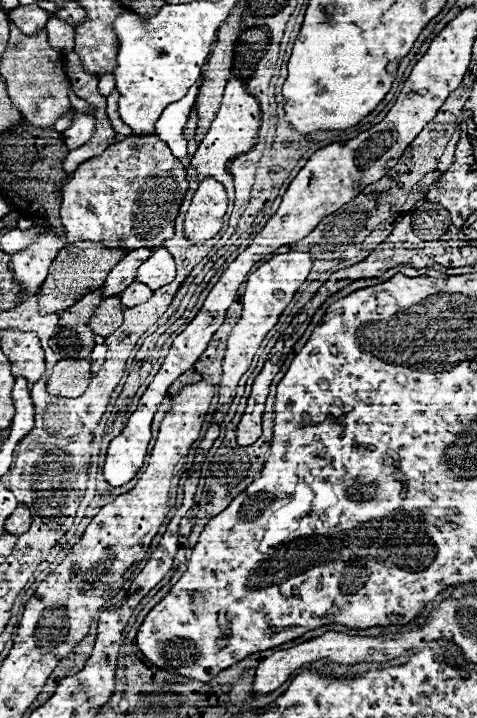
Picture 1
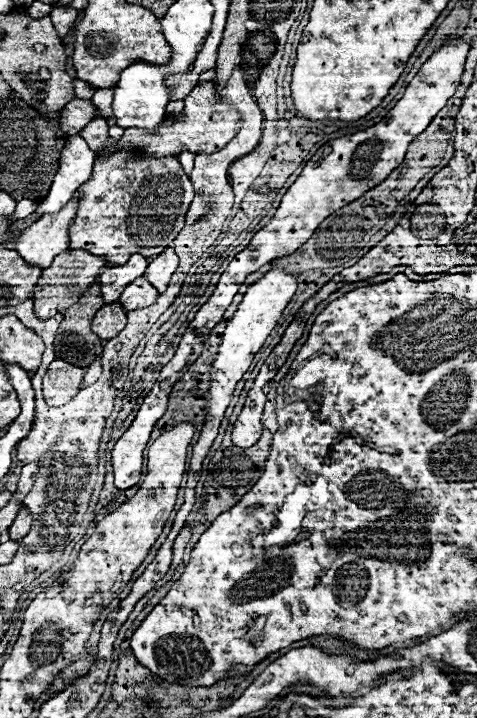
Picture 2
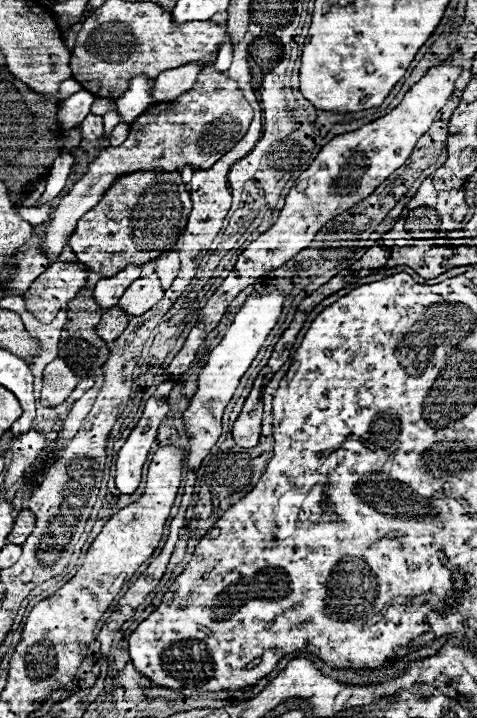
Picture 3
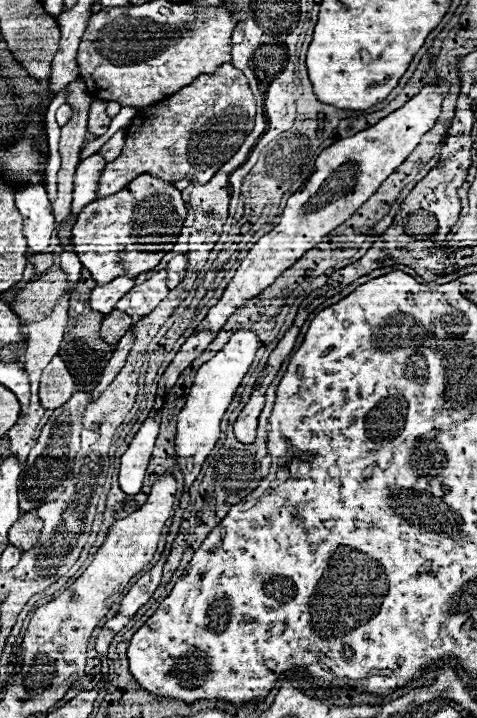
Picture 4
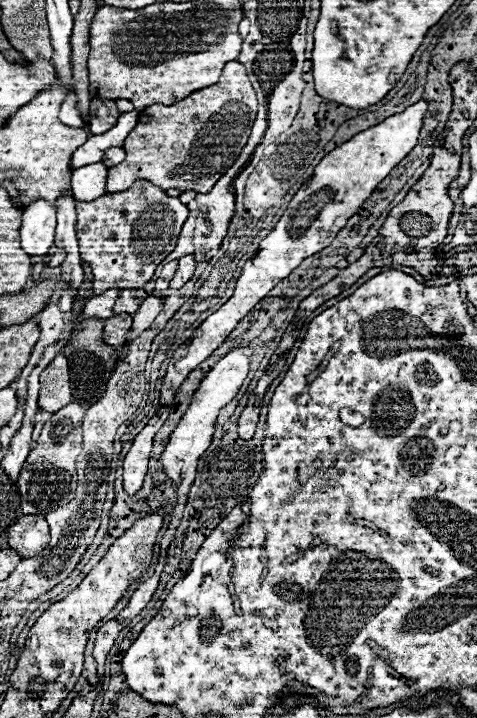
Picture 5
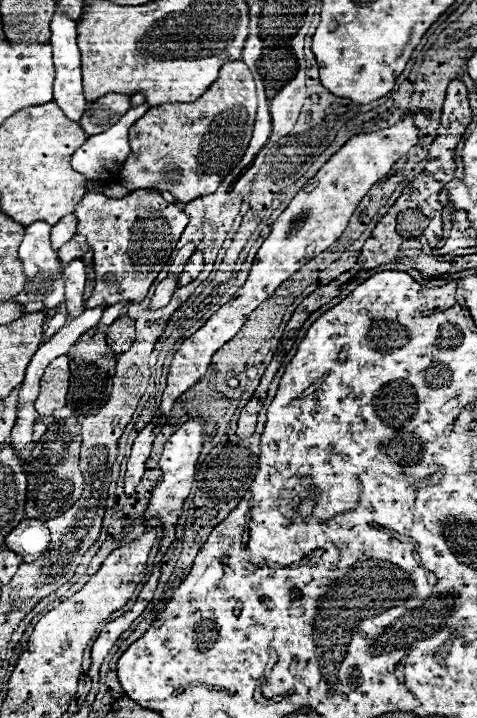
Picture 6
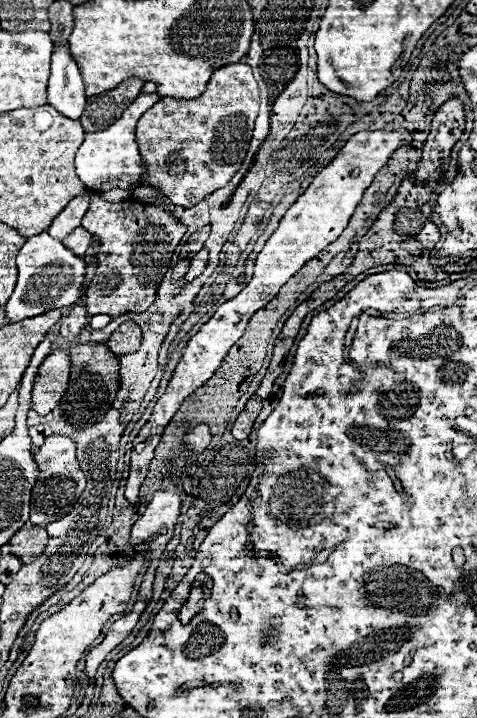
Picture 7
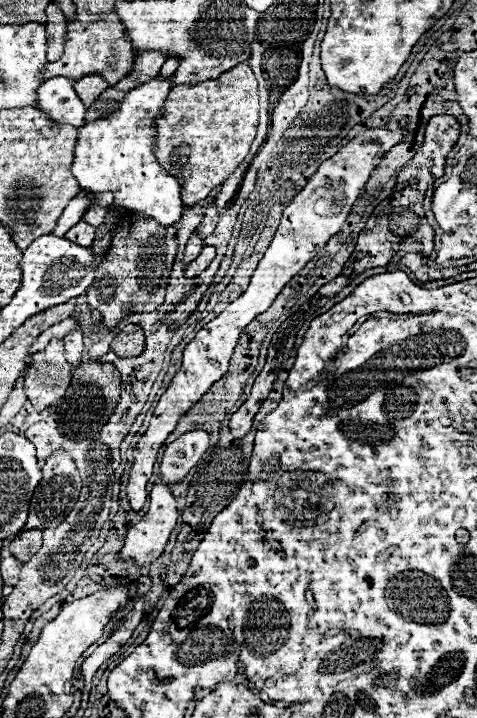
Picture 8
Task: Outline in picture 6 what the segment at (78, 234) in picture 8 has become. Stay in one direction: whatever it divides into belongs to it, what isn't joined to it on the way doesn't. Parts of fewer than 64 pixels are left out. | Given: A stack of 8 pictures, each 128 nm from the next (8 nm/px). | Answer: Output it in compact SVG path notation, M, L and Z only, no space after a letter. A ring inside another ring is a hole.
M76 234L70 242L66 242L66 244L58 250L58 260L60 260L60 264L64 266L64 264L68 264L68 262L74 260L74 258L82 258L86 252L88 252L88 242L86 242L82 236Z

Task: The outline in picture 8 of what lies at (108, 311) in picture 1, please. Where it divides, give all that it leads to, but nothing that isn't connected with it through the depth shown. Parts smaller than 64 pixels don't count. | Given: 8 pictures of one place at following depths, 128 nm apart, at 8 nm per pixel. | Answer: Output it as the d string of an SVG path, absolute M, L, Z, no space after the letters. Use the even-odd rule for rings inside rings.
M138 324L124 326L110 342L110 350L120 358L132 358L136 354L142 354L144 346L144 332Z

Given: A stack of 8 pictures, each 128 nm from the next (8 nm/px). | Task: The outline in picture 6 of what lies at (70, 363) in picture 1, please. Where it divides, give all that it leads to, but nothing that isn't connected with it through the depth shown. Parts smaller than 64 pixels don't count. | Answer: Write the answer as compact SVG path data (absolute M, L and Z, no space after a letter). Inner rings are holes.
M58 356L56 360L50 362L50 366L46 368L40 380L40 394L36 398L36 410L42 416L52 416L54 410L64 408L68 384L70 384L68 356Z

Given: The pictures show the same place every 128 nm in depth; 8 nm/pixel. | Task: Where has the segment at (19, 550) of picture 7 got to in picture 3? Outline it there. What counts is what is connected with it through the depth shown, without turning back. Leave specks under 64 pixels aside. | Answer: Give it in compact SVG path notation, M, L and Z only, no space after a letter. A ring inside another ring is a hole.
M20 510L20 514L14 520L14 528L8 534L8 542L22 544L28 538L28 534L32 532L32 528L34 528L34 518L36 516L32 514L32 510Z

